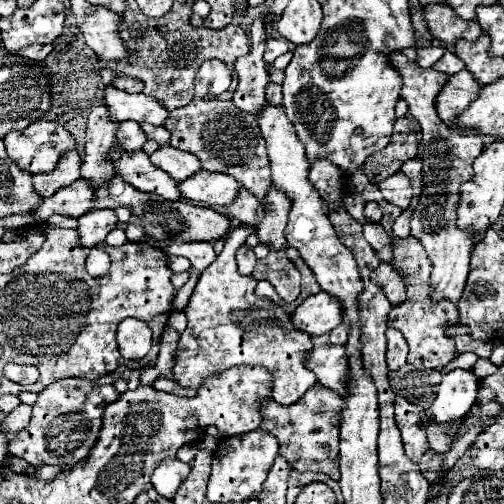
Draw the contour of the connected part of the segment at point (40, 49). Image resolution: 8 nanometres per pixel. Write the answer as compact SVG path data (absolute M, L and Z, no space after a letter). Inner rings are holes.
M31 44L19 52L19 56L25 56L29 60L45 60L47 54L53 50L53 44Z

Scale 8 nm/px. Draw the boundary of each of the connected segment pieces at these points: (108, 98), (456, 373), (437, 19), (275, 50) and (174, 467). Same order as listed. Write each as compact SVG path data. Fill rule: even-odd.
M107 86L103 100L115 122L135 120L139 124L149 122L155 126L163 126L165 120L169 118L169 110L161 106L155 98L145 94L129 94L129 92Z
M455 368L443 374L443 382L439 384L437 398L429 408L429 416L439 424L447 424L467 416L475 402L477 386L479 380L473 374L473 370Z
M449 4L425 6L425 20L431 34L447 44L455 44L459 38L473 42L483 34L477 20L471 22L463 20L461 16L455 14L453 8L449 8Z
M271 38L267 40L267 50L265 50L265 62L271 64L277 56L285 54L289 50L289 42L283 38Z
M167 458L153 470L151 482L161 496L171 500L177 488L183 484L183 480L187 480L187 476L189 476L189 464L183 464L177 458Z

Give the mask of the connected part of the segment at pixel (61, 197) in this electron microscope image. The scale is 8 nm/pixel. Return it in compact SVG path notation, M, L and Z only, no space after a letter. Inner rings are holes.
M83 178L75 180L75 184L69 184L67 188L59 188L55 196L45 198L45 202L39 206L39 212L35 218L39 222L45 222L51 214L63 214L63 216L83 216L93 208L95 192Z

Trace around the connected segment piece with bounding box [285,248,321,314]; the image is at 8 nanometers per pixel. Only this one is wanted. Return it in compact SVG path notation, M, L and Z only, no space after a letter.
M287 248L287 256L289 256L289 260L293 260L293 262L295 262L295 266L297 266L297 268L299 268L299 272L301 272L301 294L299 294L299 298L297 298L295 302L285 304L285 310L287 310L289 314L293 314L293 312L295 312L295 308L297 308L297 306L307 298L307 296L317 294L317 292L321 290L321 286L317 284L317 280L315 280L315 276L313 276L311 268L307 268L307 264L303 262L303 258L299 256L299 252L297 252L295 248Z

